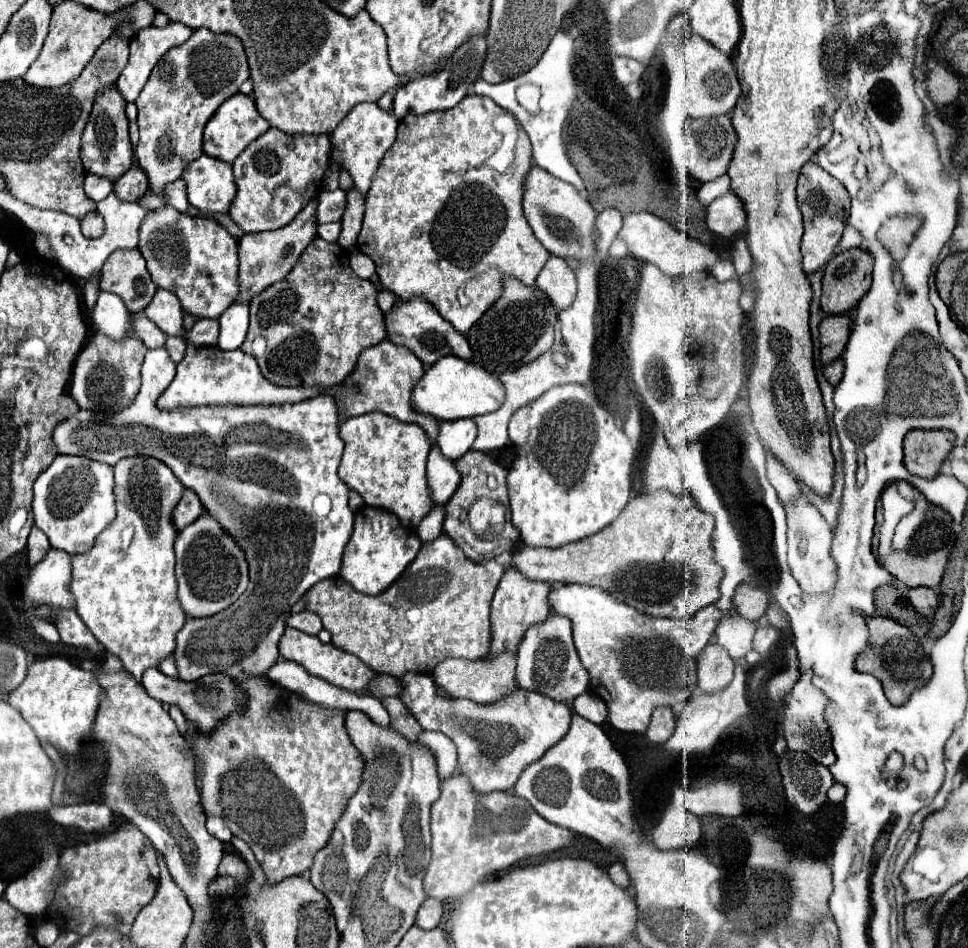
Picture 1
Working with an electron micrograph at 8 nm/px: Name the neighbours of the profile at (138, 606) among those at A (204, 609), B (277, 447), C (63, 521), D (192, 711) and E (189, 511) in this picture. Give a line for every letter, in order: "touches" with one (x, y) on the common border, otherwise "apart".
A: touches (175, 576)
B: touches (156, 459)
C: touches (110, 522)
D: touches (145, 669)
E: touches (173, 511)

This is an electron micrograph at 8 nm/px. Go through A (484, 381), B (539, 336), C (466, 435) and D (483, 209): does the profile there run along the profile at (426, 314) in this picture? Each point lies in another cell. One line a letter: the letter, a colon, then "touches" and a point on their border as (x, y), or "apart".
A: touches (449, 354)
B: touches (470, 347)
C: apart
D: touches (437, 310)

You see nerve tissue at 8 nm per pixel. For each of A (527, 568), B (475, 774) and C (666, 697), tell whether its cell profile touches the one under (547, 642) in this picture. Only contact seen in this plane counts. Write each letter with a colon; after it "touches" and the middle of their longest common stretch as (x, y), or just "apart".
A: apart
B: touches (542, 693)
C: touches (575, 646)

